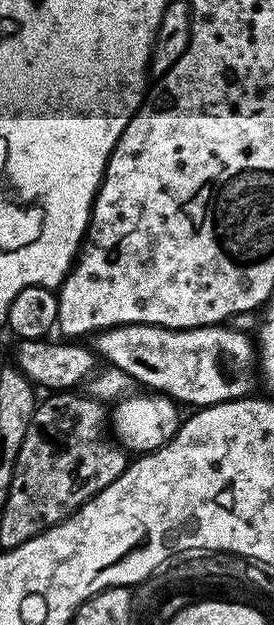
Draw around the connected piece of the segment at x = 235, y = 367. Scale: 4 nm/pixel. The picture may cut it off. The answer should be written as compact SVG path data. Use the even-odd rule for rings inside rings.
M123 324L95 333L90 340L97 357L111 367L126 370L137 385L145 384L145 389L156 394L172 397L184 404L196 404L197 409L209 408L227 400L242 400L258 384L258 348L253 337L224 324L207 324L201 328L163 328L153 324Z

